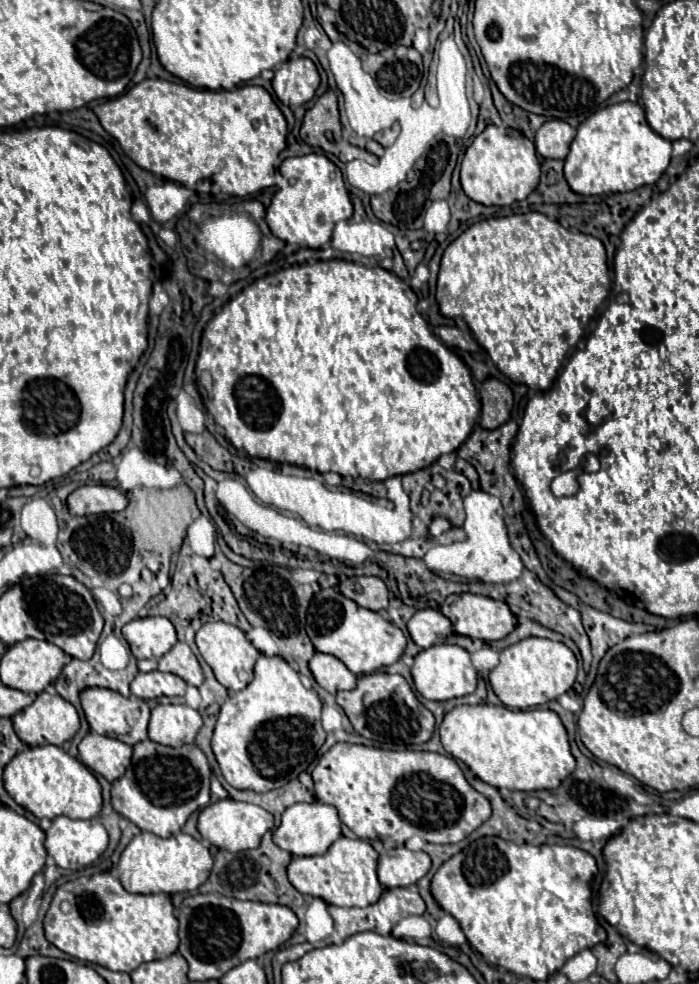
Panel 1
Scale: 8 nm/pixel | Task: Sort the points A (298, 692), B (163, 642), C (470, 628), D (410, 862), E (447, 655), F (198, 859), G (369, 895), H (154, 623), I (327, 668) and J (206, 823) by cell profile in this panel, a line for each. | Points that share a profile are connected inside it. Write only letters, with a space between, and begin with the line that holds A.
A
B H
C
D
E
F
G
I
J

